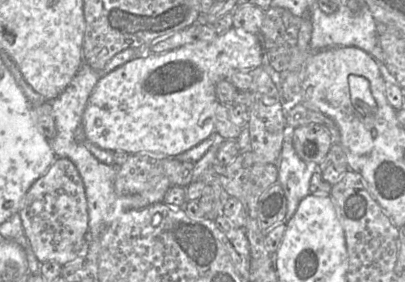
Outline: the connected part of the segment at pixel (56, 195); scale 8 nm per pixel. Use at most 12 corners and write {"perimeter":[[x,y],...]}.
{"perimeter":[[55,158],[19,215],[40,263],[86,258],[85,190]]}

